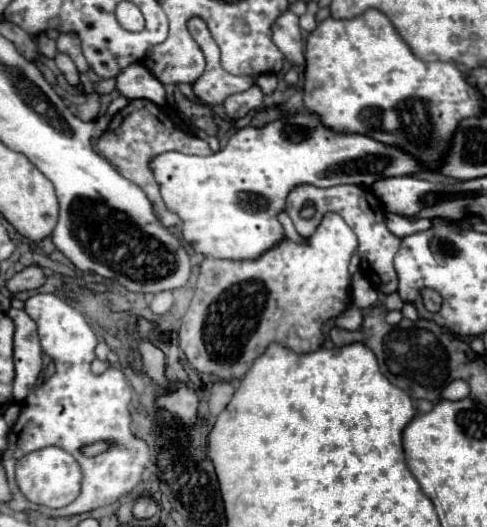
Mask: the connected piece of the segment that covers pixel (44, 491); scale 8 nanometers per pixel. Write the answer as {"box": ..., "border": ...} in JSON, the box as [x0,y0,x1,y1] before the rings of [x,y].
{"box":[17,447,81,507],"border":[[[45,447],[45,449],[33,451],[27,457],[17,461],[17,485],[29,501],[47,505],[47,507],[63,507],[65,497],[67,497],[67,483],[81,481],[81,469],[79,469],[79,463],[75,461],[75,457],[71,457],[71,467],[69,467],[67,455],[63,453],[63,449],[59,449],[57,453],[59,453],[59,457],[55,455],[55,447]]]}

